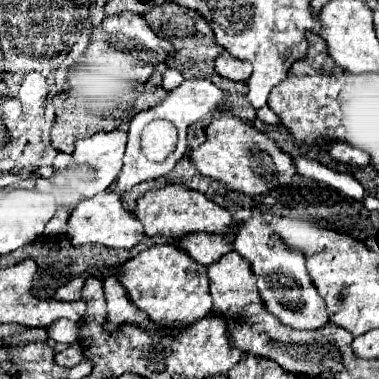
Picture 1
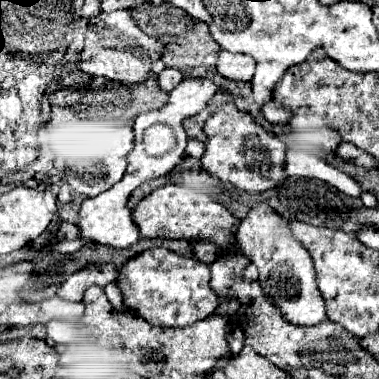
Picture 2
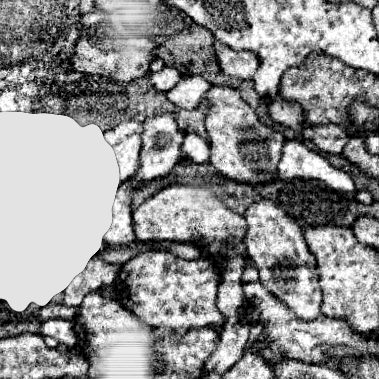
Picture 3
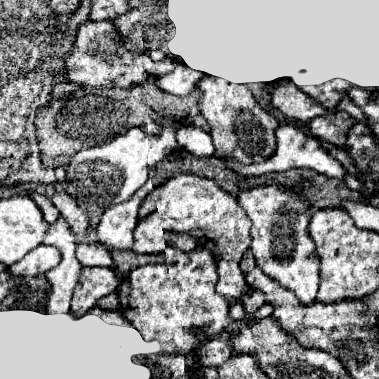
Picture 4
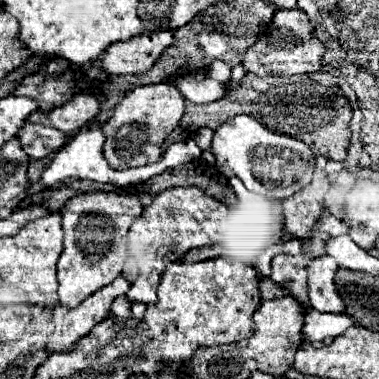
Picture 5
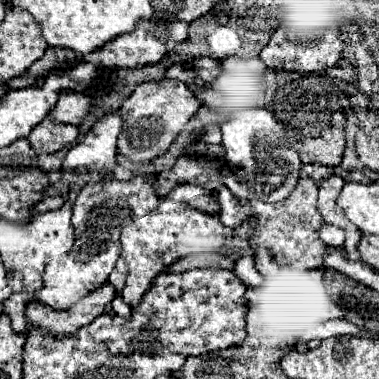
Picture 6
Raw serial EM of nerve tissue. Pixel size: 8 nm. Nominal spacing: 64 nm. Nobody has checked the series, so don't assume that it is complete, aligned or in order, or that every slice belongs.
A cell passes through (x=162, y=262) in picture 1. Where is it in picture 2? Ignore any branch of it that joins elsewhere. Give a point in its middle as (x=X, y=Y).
(x=159, y=286)

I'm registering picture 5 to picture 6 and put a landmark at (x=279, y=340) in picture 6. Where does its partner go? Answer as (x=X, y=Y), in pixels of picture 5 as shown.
(x=291, y=334)

